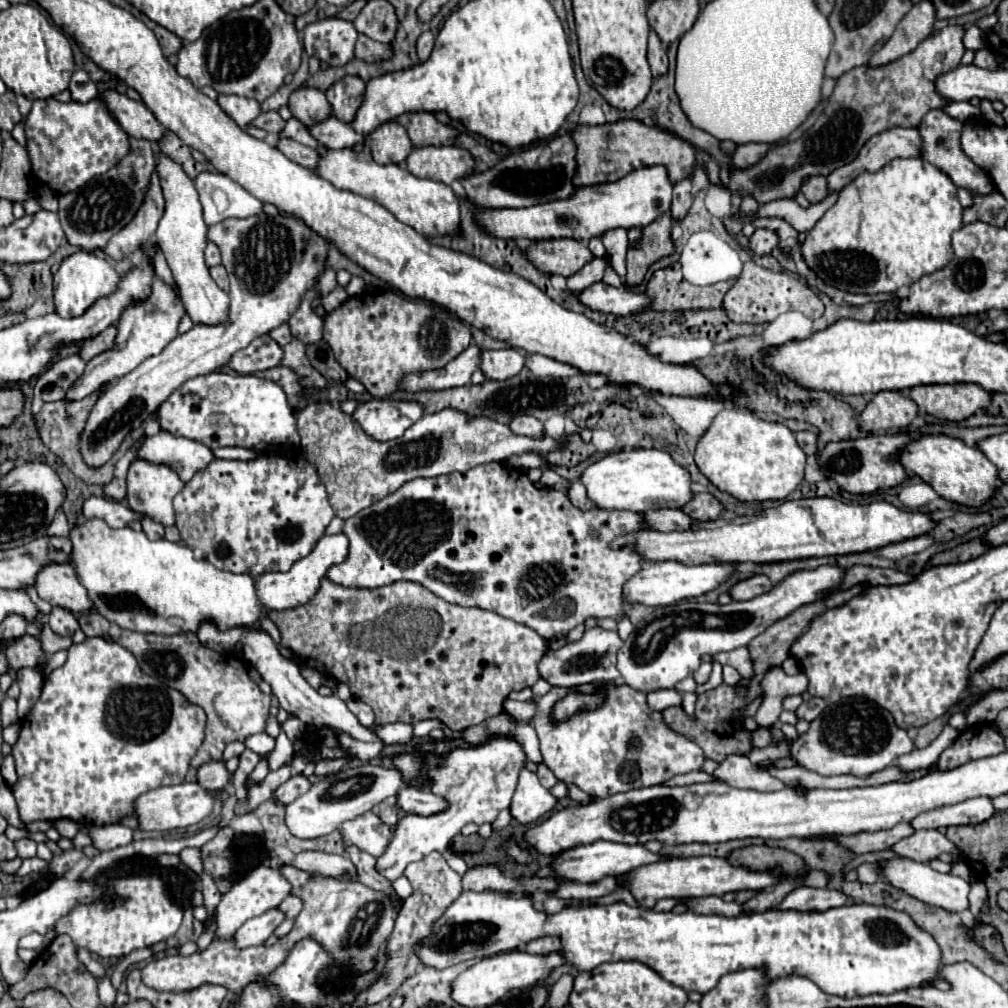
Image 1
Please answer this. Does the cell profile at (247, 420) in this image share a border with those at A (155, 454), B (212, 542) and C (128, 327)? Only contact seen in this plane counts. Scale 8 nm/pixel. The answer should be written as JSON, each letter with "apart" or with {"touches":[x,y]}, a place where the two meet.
{"A":{"touches":[187,438]},"B":{"touches":[281,452]},"C":"apart"}

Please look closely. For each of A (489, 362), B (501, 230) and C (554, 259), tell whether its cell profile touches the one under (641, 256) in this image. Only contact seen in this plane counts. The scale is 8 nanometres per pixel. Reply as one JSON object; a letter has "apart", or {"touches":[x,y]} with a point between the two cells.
{"A":"apart","B":{"touches":[655,219]},"C":"apart"}

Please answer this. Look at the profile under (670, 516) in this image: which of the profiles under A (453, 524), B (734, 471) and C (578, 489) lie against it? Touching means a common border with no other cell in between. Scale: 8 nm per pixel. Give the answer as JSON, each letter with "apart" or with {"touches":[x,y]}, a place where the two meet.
{"A":{"touches":[647,521]},"B":"apart","C":"apart"}

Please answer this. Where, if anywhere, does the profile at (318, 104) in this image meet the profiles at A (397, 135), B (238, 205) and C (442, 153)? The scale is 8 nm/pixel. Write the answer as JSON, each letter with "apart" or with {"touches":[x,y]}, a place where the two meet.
{"A":"apart","B":"apart","C":"apart"}

